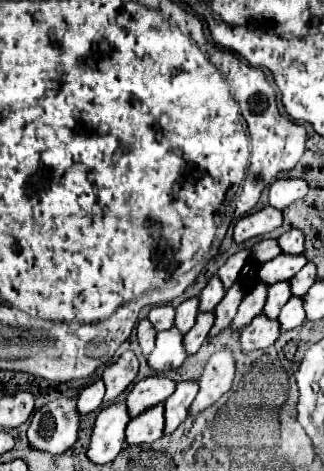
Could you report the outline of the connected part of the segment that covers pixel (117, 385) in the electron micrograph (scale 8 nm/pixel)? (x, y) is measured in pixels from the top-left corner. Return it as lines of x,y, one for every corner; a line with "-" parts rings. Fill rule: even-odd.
124,352
116,362
112,362
104,374
102,374
102,382
106,386
106,396
104,396
104,404
114,402
116,398
120,398
132,384
132,380
138,374
138,358
134,356
134,352

